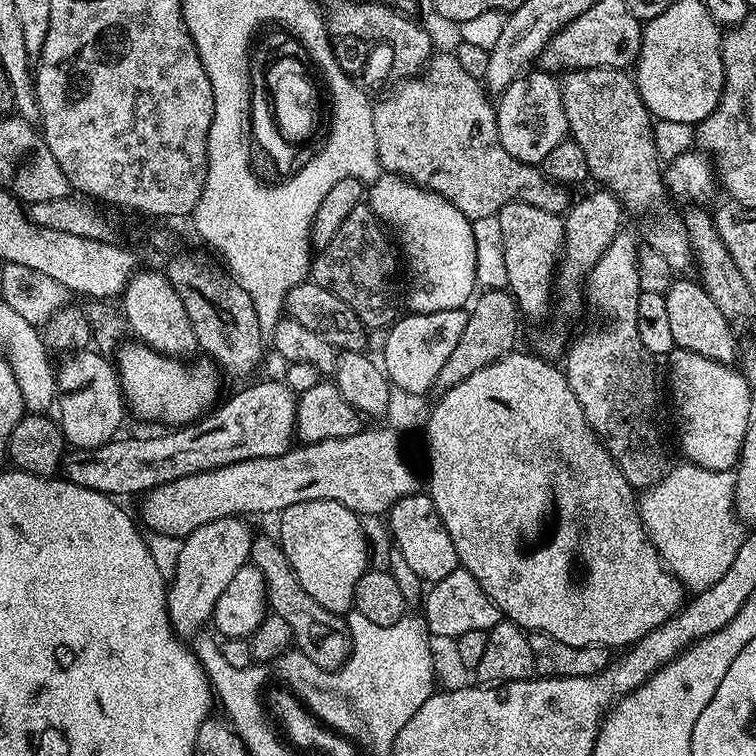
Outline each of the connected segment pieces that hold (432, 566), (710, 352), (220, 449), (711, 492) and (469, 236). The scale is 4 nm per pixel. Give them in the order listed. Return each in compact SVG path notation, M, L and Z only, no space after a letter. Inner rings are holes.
M413 494L402 498L387 513L386 521L392 527L394 547L402 552L407 565L414 574L424 582L435 582L446 578L458 566L454 542L450 542L450 534L446 534L446 526L434 506L431 495Z
M673 279L667 292L663 293L666 314L670 317L670 331L674 333L676 348L685 348L694 354L702 354L719 364L731 365L736 356L736 338L732 334L729 317L718 310L714 298L695 279Z
M260 380L257 384L234 393L225 404L217 403L200 419L191 424L164 430L168 432L161 436L140 436L137 440L117 438L97 448L72 448L64 457L62 472L72 484L103 492L106 496L121 498L120 496L132 496L135 492L143 494L159 484L172 482L174 478L184 478L186 474L198 474L250 458L274 458L278 454L286 454L293 447L297 399L297 393L292 393L282 381Z
M680 462L677 468L676 465L669 467L664 479L659 484L653 484L639 497L638 507L644 531L664 561L664 567L680 579L689 593L704 592L714 586L714 582L718 582L722 574L730 570L730 562L734 562L734 554L738 554L738 546L744 540L746 528L736 515L735 489L736 477L731 471L715 472L697 464Z
M382 174L371 181L366 192L366 203L374 210L381 224L391 229L394 236L396 231L395 239L398 241L399 251L403 259L404 256L408 259L408 304L413 313L464 308L473 299L478 285L472 221L465 218L458 206L454 206L437 192L429 192L427 188L422 188L411 180L391 174Z

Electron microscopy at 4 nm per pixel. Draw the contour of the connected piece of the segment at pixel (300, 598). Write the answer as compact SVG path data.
M257 535L252 542L250 563L262 574L271 615L290 622L292 644L298 651L322 668L337 669L344 664L352 652L347 619L339 612L326 610L326 606L318 606L318 602L314 602L314 598L302 590L294 574L294 566L290 566L290 558L286 558L280 548L279 539L272 537L271 540L268 536Z

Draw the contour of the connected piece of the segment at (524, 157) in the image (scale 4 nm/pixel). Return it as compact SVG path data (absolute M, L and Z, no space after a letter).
M525 72L505 92L499 93L495 109L502 146L510 150L510 154L518 158L518 162L543 165L546 154L550 154L550 150L554 150L554 146L558 146L558 142L562 142L569 135L560 85L551 72Z

